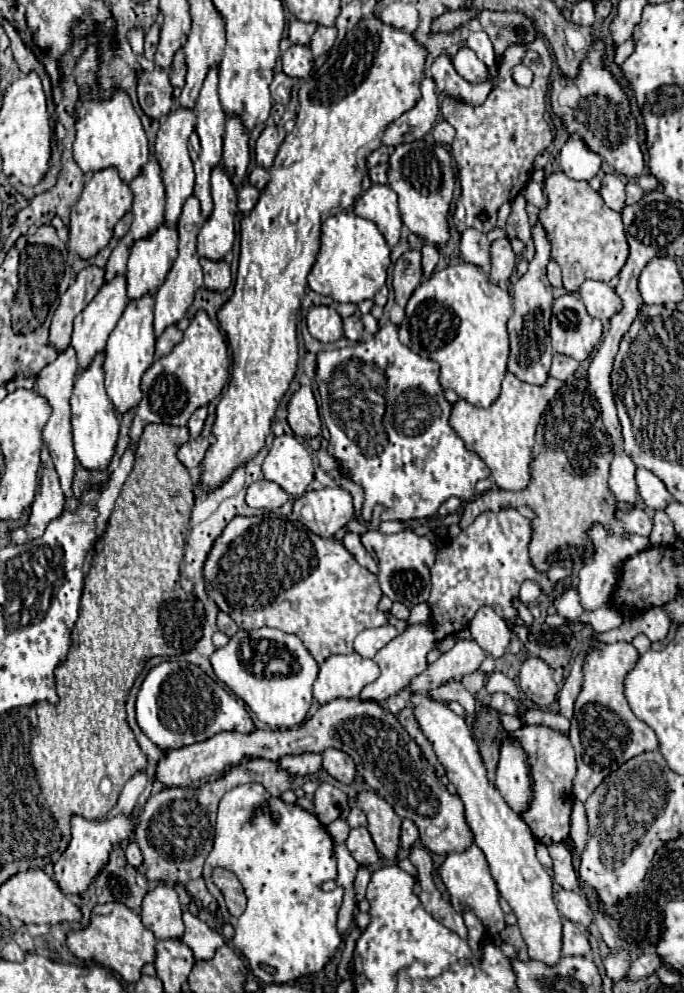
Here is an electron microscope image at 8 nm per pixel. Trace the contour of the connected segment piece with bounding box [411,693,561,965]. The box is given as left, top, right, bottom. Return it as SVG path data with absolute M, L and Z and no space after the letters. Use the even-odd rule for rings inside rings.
M413 693L411 701L413 715L419 721L423 735L431 741L437 759L447 771L449 783L455 785L457 795L465 803L465 819L473 833L473 841L485 853L499 893L507 899L517 917L517 925L521 929L529 957L543 961L543 965L557 965L561 957L561 915L553 901L549 871L535 857L535 837L529 825L503 801L499 791L489 783L477 743L473 741L465 719L455 715L443 703L429 699L429 695Z

